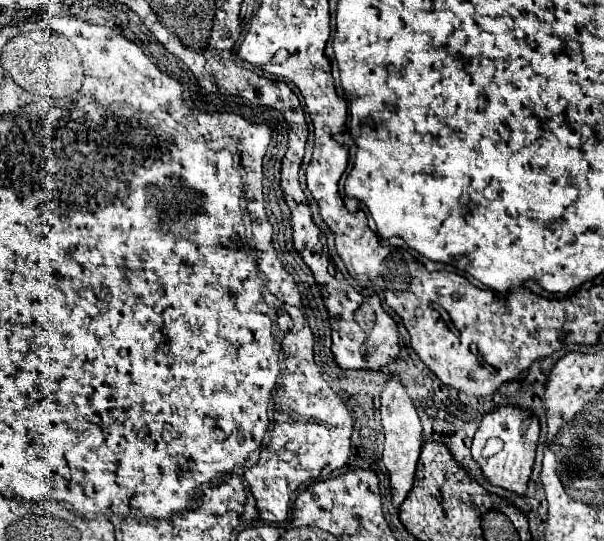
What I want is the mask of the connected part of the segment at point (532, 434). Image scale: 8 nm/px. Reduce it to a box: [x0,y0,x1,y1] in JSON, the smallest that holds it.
[470,406,540,496]

